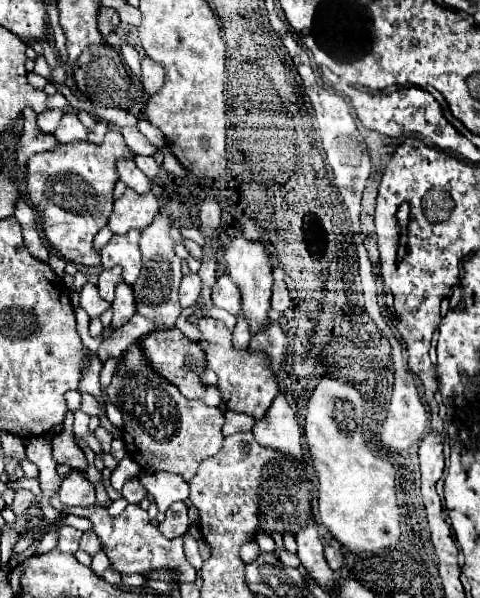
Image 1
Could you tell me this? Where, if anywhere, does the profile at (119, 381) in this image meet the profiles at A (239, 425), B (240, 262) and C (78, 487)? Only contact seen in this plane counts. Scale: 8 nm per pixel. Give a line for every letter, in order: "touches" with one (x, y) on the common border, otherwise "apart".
A: touches (223, 424)
B: apart
C: apart

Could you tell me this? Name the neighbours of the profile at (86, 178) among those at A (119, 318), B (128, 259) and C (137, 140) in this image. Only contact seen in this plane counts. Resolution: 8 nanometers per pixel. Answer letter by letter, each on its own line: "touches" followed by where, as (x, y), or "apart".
A: apart
B: touches (100, 258)
C: touches (125, 143)

